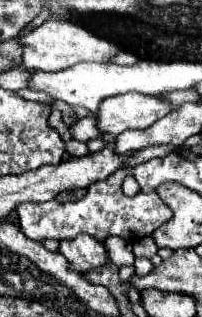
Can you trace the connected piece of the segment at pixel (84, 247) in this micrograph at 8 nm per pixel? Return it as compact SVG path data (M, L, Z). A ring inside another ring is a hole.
M80 233L74 239L60 241L58 253L62 253L68 259L70 267L80 273L108 263L108 255L106 255L104 245L96 239L92 239L88 233Z

